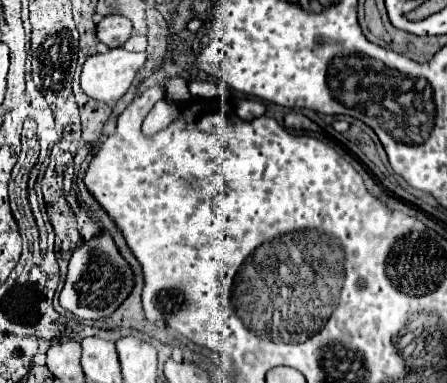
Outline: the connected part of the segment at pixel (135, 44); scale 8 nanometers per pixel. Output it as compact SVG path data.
M133 34L125 44L123 44L125 50L133 50L133 52L143 52L147 48L147 38L145 36L139 36L139 34Z

